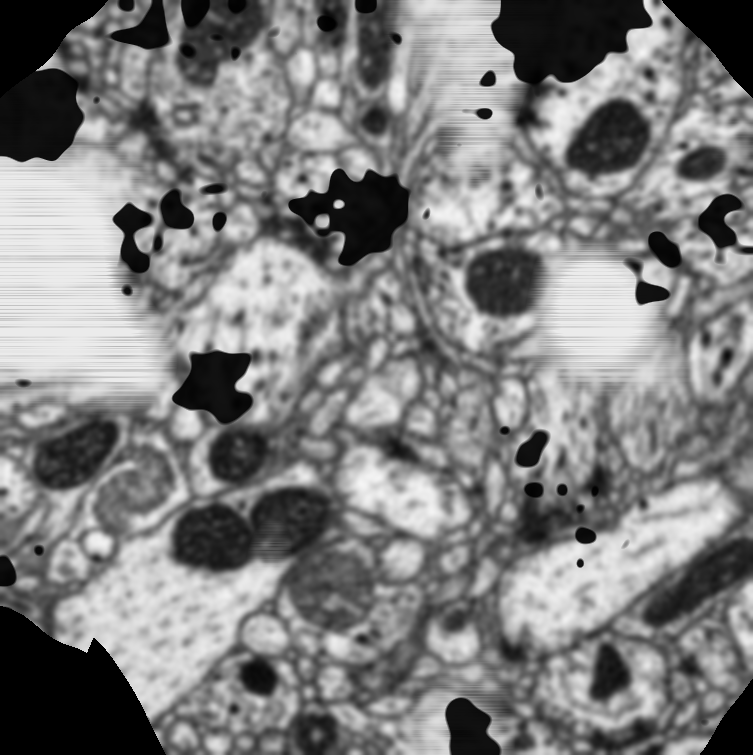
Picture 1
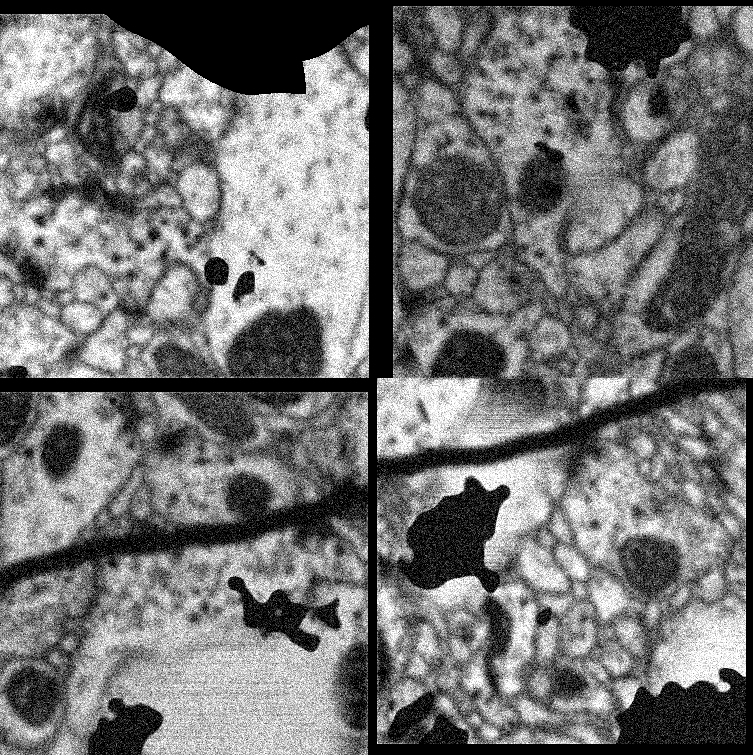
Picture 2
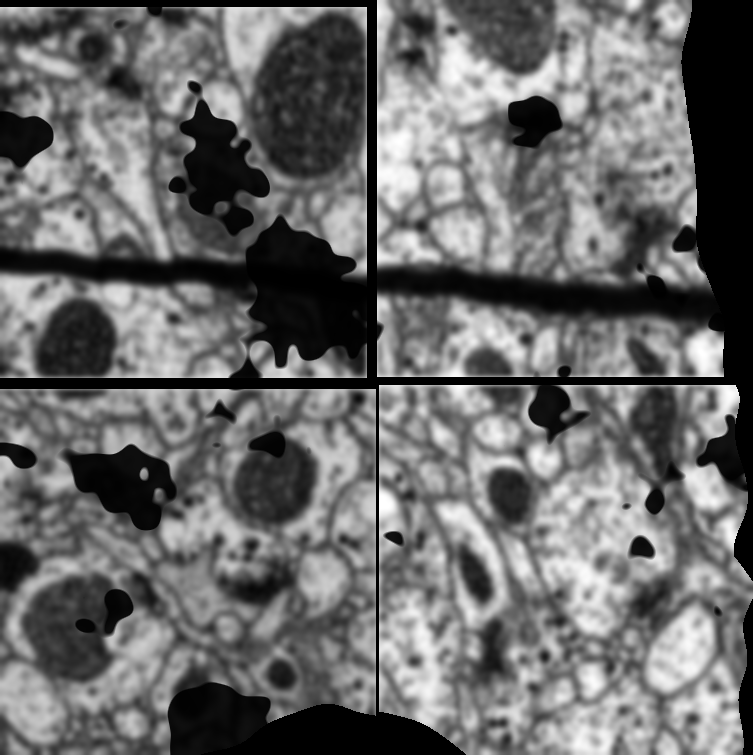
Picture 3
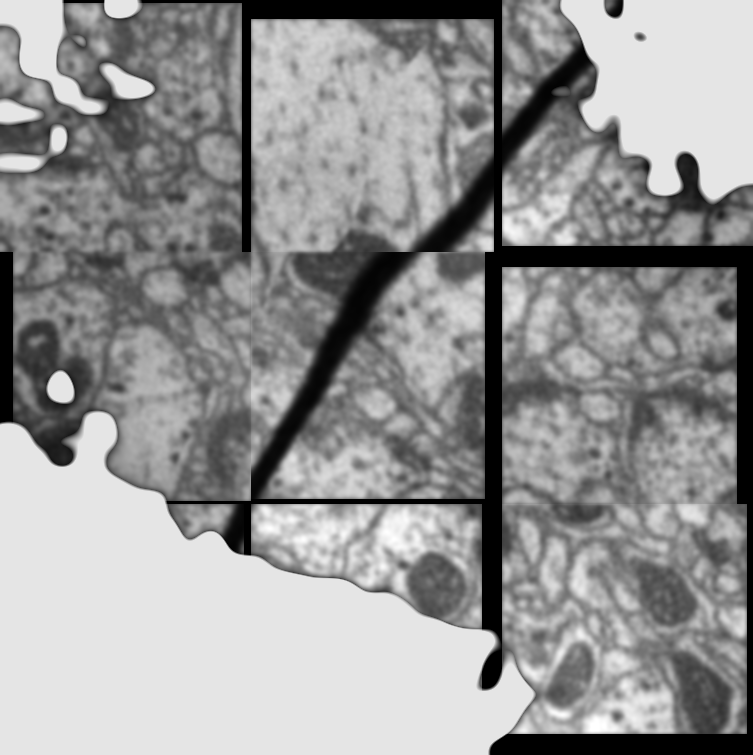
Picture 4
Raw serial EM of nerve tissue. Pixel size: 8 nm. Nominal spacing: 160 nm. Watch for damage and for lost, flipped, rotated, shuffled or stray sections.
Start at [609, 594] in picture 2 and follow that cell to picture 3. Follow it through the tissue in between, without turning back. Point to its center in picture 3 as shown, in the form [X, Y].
[546, 458]

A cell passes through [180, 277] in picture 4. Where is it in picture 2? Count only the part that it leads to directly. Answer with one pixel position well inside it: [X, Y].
[78, 316]

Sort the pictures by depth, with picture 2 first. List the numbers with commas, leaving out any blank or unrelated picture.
2, 4, 1, 3

